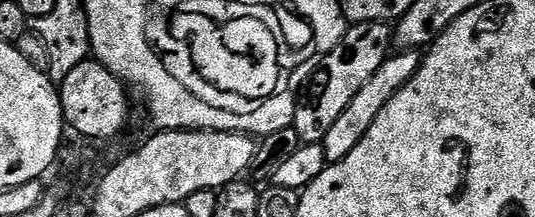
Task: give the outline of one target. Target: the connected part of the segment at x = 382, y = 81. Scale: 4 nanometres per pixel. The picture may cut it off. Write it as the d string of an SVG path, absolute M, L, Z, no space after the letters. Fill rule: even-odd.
M395 51L384 62L384 66L380 66L380 70L376 70L376 74L372 74L372 78L368 78L368 82L364 82L364 86L360 86L356 98L352 98L352 102L348 102L344 114L340 114L340 119L328 129L328 134L324 134L321 146L326 155L327 165L348 158L348 154L352 154L352 150L356 150L360 138L364 138L364 134L368 134L368 129L372 126L372 122L376 122L380 110L384 110L384 106L388 106L388 102L393 96L414 77L421 64L422 56L417 51Z

